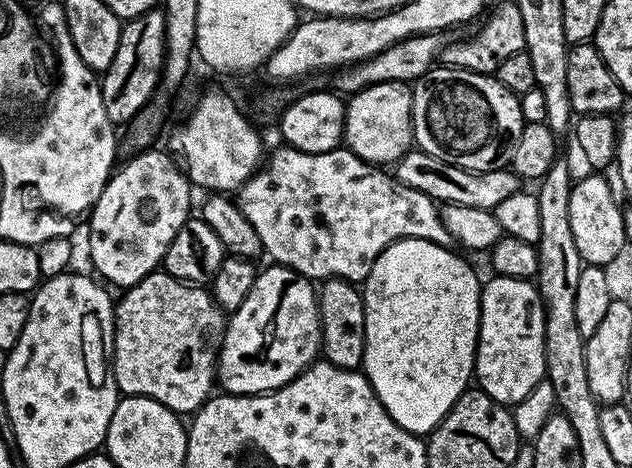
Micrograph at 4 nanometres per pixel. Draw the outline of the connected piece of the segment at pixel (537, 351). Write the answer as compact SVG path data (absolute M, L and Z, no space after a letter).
M493 276L489 278L489 281L486 279L481 289L481 325L477 335L475 365L475 380L481 391L506 406L512 406L523 398L527 398L527 394L531 394L533 387L545 379L544 337L545 307L536 283L533 280L503 278L502 276Z

